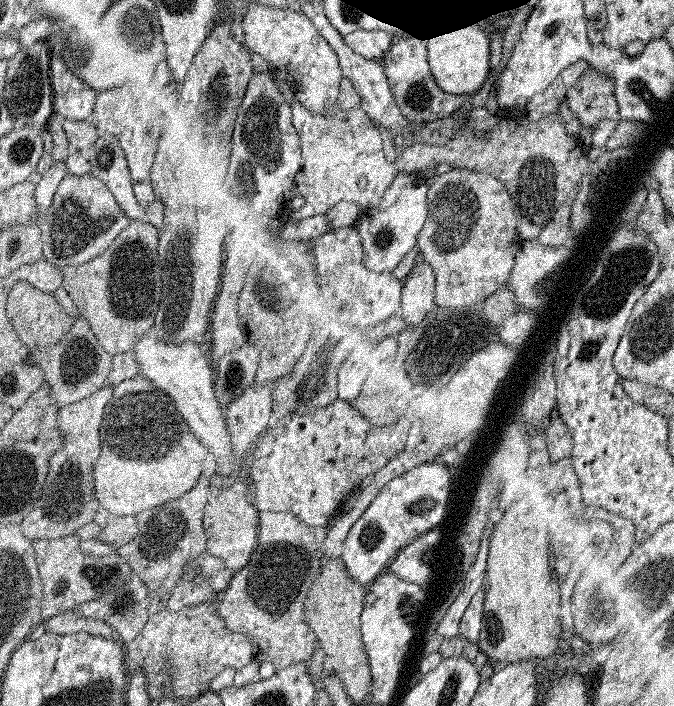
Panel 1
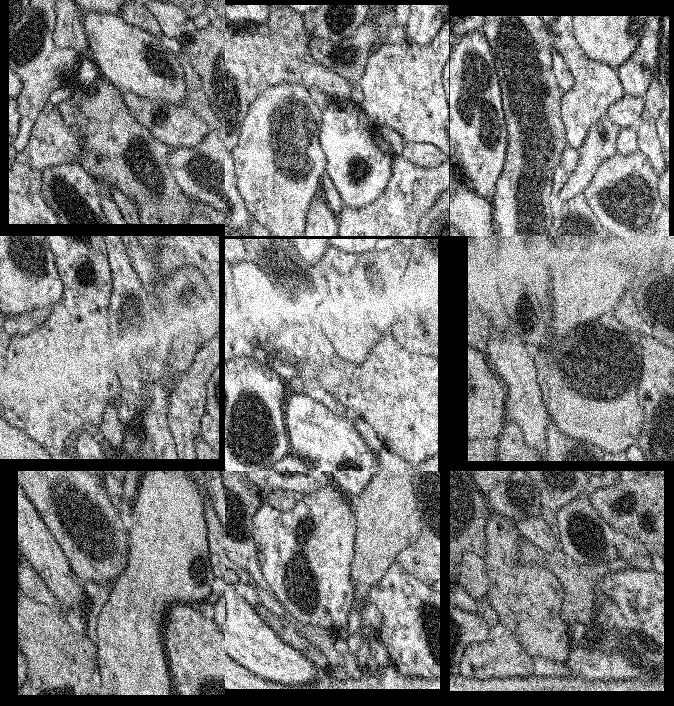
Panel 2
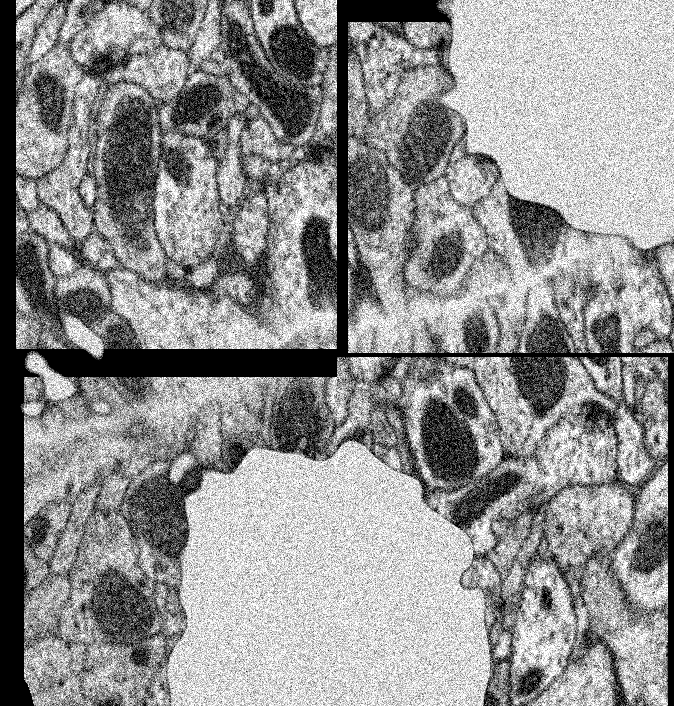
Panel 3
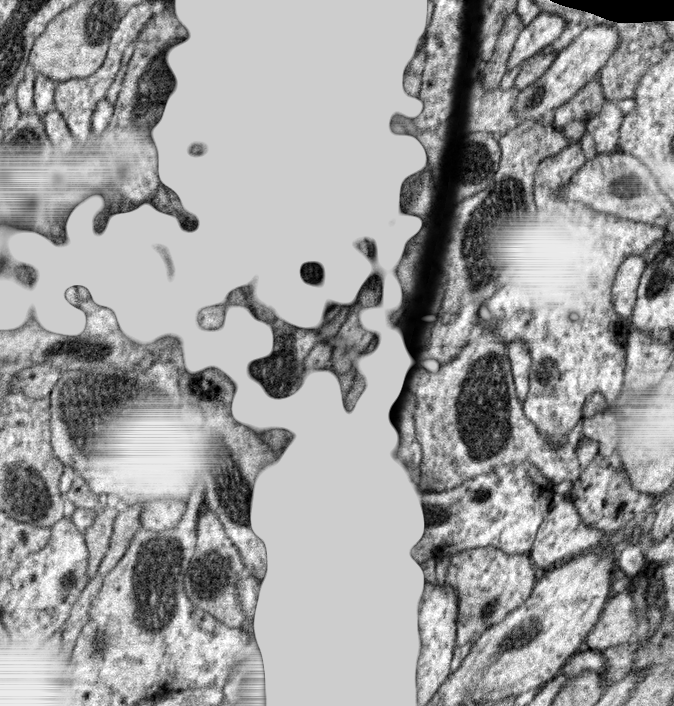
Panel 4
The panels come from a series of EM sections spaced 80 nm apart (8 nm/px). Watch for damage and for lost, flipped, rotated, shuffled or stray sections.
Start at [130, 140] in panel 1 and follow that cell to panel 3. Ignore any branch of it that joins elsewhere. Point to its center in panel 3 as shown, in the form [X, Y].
[58, 190]

